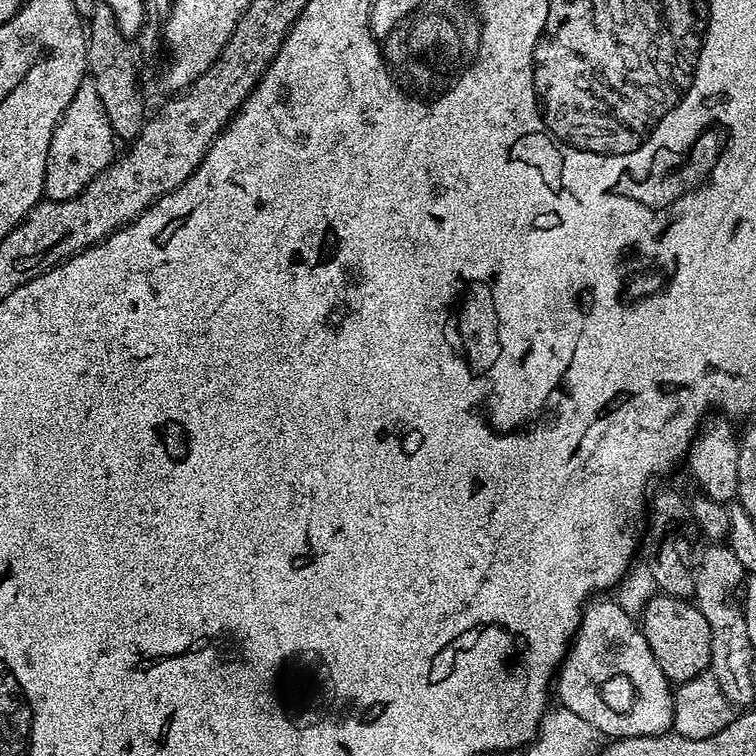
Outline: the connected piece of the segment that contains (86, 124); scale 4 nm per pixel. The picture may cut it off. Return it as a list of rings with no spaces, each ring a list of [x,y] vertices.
[[[86,78],[78,86],[70,106],[60,116],[50,138],[50,150],[46,154],[46,174],[44,175],[44,196],[50,200],[74,198],[92,181],[117,155],[117,137],[113,135],[106,110],[98,98],[97,87],[91,78]]]

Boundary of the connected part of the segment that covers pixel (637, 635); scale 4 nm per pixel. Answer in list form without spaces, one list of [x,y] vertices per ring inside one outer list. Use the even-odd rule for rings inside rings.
[[[593,598],[584,605],[582,615],[580,617],[580,626],[576,629],[576,635],[572,637],[572,643],[564,657],[563,664],[558,669],[558,675],[554,680],[555,695],[560,695],[559,703],[570,709],[574,714],[578,714],[578,718],[586,718],[586,722],[590,722],[590,726],[596,728],[597,733],[608,735],[608,738],[619,738],[621,736],[660,736],[663,732],[672,728],[672,715],[674,714],[673,685],[666,678],[666,674],[662,674],[662,666],[658,666],[658,662],[654,662],[654,654],[650,654],[650,646],[644,637],[644,629],[630,614],[622,610],[622,606],[618,606],[615,599],[612,598]]]

